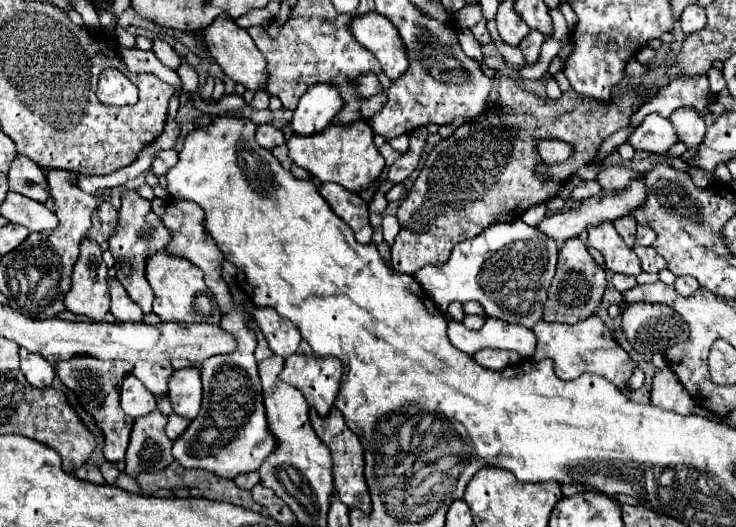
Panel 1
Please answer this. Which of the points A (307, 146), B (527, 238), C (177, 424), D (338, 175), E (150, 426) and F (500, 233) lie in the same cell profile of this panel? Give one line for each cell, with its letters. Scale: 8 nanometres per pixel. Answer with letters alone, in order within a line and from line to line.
A D
B F
C
E

